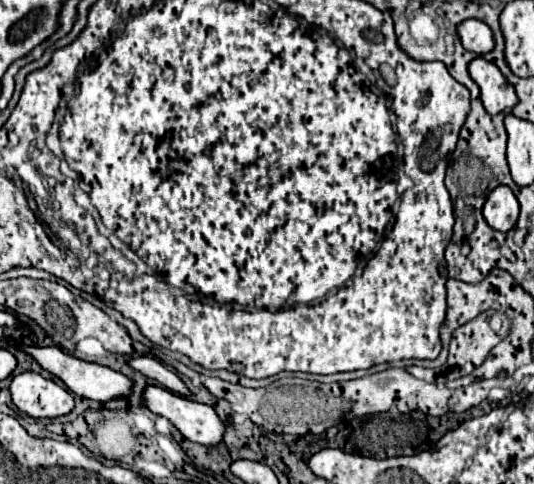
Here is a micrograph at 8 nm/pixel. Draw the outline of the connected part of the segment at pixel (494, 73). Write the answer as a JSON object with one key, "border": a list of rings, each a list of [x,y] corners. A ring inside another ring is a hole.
{"border":[[[478,57],[470,63],[468,71],[470,71],[470,77],[480,87],[480,93],[482,93],[480,97],[488,113],[498,115],[518,105],[518,95],[514,91],[514,85],[508,83],[508,79],[494,63]]]}

